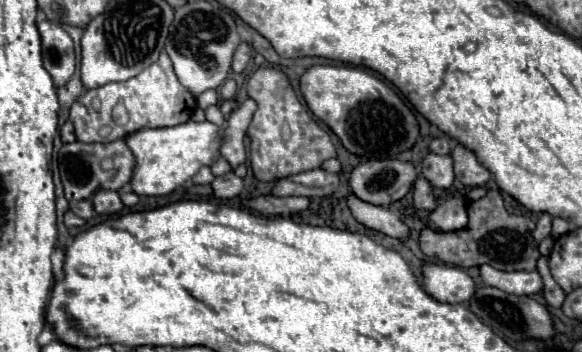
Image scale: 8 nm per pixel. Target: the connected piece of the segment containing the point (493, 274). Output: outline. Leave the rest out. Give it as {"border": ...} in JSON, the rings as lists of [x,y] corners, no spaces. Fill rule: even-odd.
{"border":[[[488,264],[480,266],[480,278],[484,284],[500,288],[510,294],[534,294],[542,290],[542,280],[538,272],[502,272]]]}

